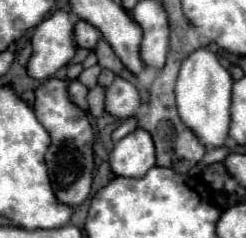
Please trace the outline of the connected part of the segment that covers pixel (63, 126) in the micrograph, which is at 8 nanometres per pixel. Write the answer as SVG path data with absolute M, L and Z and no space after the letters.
M49 78L47 82L43 82L37 90L35 90L35 104L33 104L33 110L35 110L35 116L37 120L45 126L45 130L49 132L51 136L51 146L47 148L47 154L45 154L45 162L47 162L47 168L49 168L49 176L51 176L51 184L53 184L53 190L55 190L55 196L59 198L59 202L63 204L69 204L69 206L79 206L83 200L87 200L89 192L91 192L91 182L93 182L93 168L95 168L95 162L93 162L93 142L95 142L95 130L87 118L87 114L69 98L69 88L71 80L65 78Z

